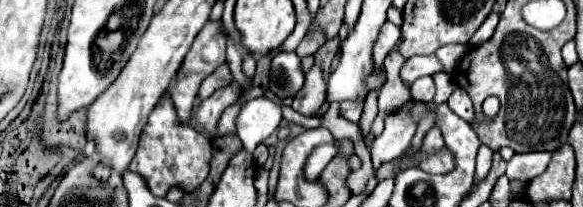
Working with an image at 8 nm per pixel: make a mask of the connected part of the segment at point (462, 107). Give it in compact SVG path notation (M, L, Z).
M455 89L447 101L447 105L451 107L451 111L455 111L455 115L459 115L461 119L465 119L467 123L473 123L475 121L475 109L473 109L473 103L471 99L467 97L467 93L463 89Z

